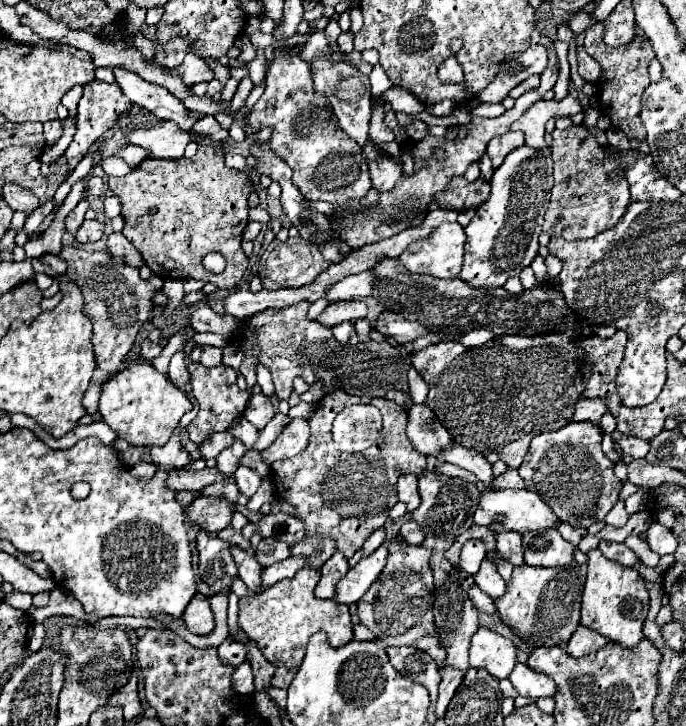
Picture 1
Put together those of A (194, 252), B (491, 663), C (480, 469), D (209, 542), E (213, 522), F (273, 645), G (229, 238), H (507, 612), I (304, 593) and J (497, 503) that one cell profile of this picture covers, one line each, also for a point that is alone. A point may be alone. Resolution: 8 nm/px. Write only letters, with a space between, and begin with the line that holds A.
A G
B
C
D
E
F I
H
J

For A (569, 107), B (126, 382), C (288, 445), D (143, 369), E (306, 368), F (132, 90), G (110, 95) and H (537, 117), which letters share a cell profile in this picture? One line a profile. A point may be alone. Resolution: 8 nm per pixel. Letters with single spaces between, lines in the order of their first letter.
A H
B D
C
E
F
G

